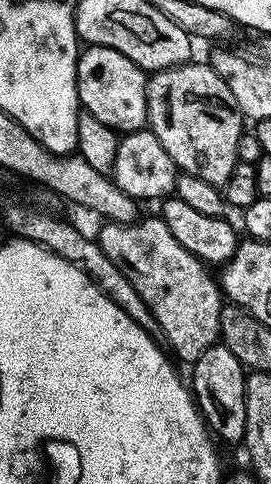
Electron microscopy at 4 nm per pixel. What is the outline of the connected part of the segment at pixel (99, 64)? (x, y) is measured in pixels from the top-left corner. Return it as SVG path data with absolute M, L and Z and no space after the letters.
M87 46L78 56L78 101L79 104L92 117L97 117L99 121L104 121L104 125L114 128L119 133L128 131L140 131L147 126L146 118L146 80L147 72L143 71L124 53L116 53L116 49L111 47Z

